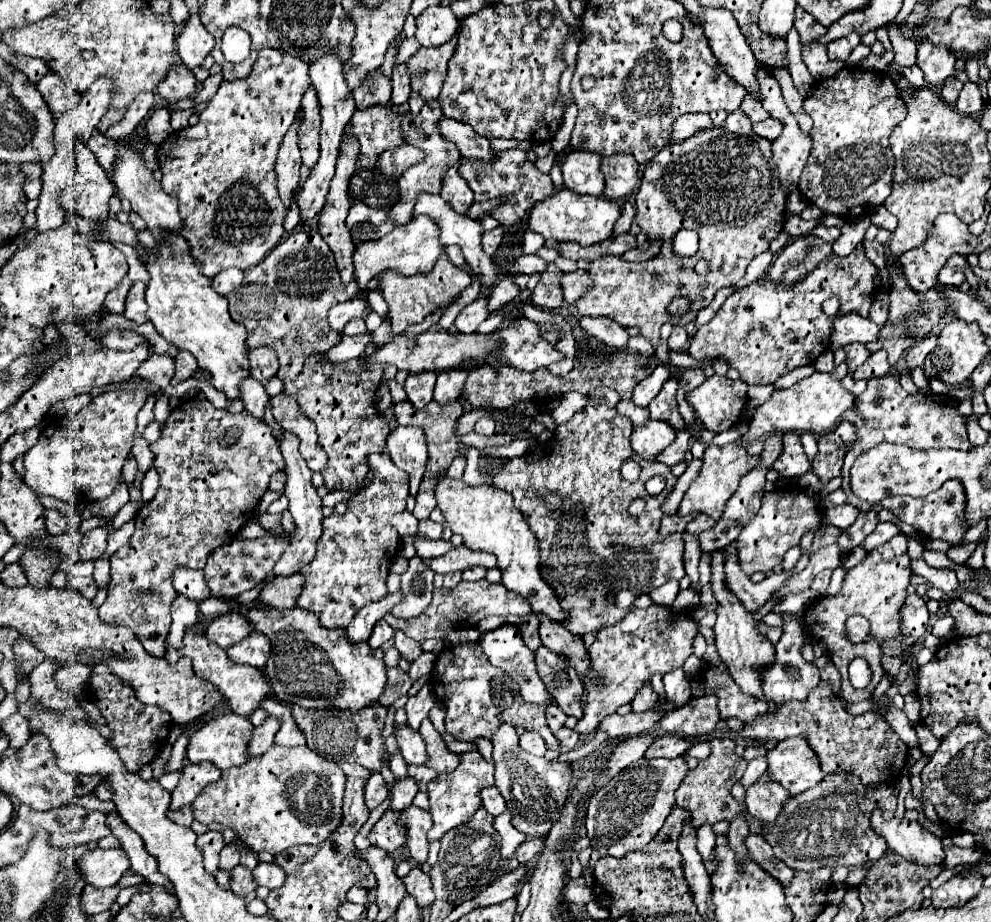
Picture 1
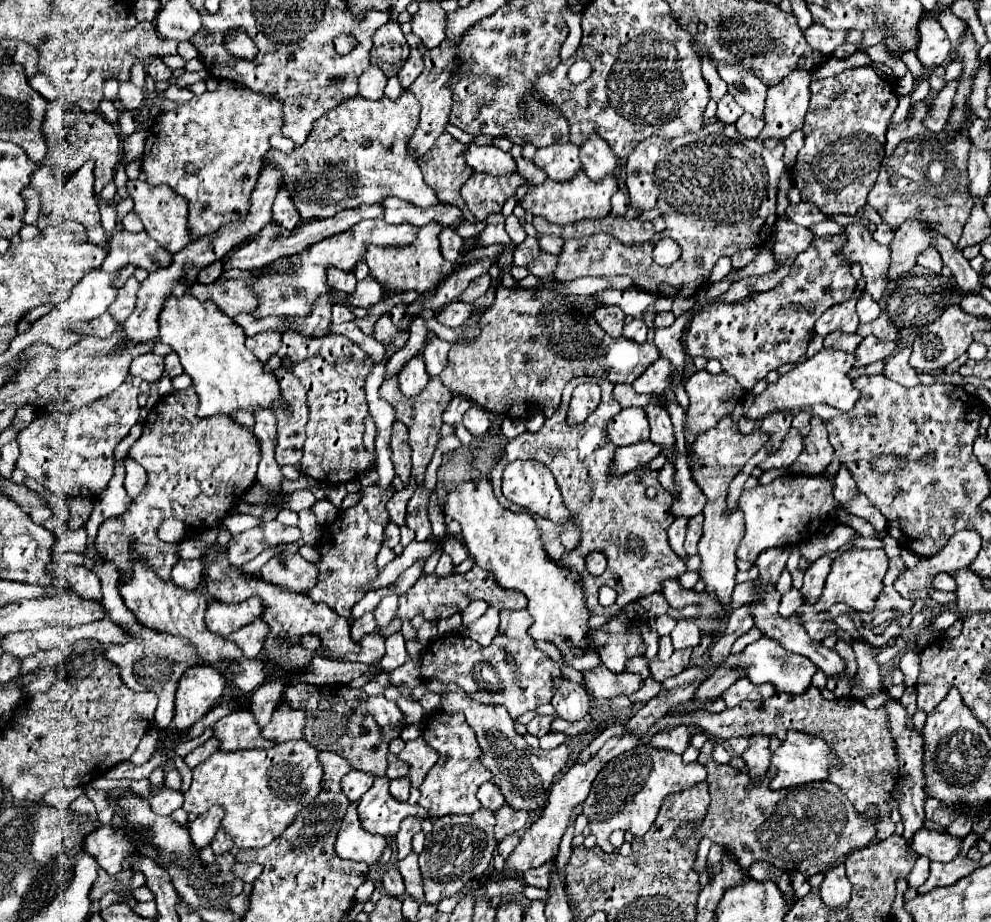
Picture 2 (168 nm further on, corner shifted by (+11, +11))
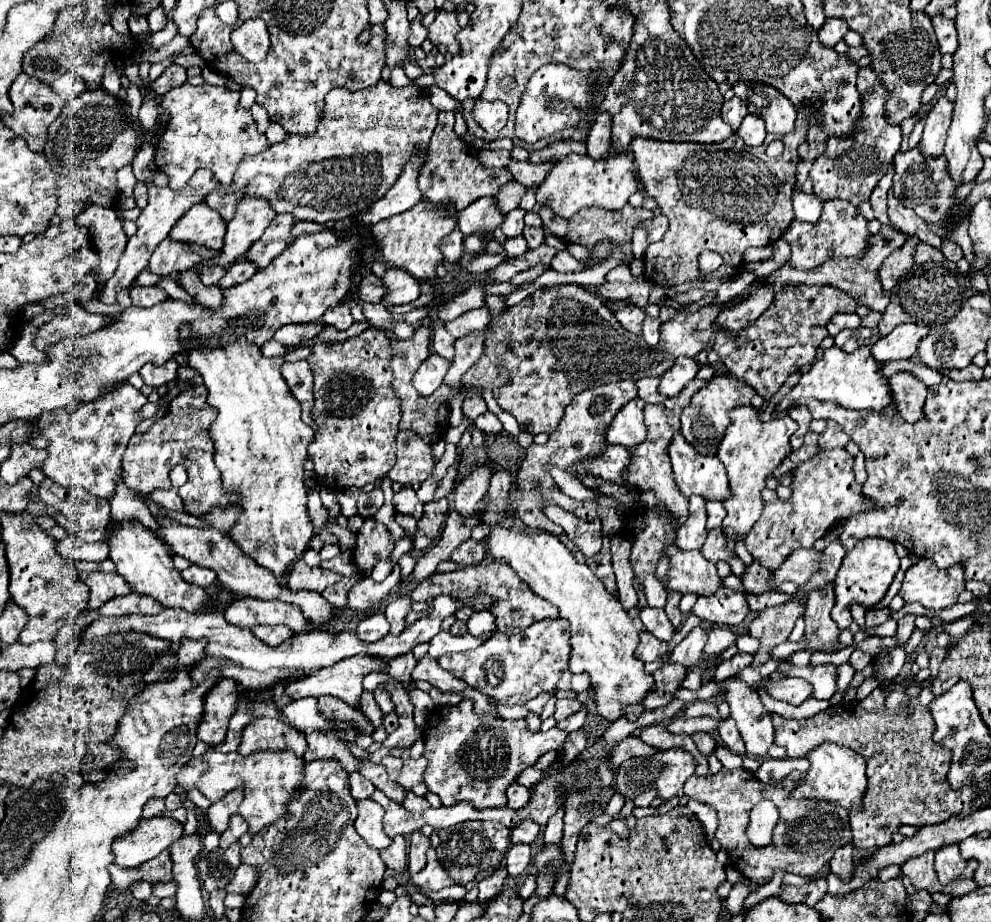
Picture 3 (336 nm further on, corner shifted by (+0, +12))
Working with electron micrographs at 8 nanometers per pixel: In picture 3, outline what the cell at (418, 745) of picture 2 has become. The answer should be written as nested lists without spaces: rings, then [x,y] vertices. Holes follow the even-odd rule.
[[[419,756],[419,758],[405,758],[403,770],[401,770],[397,782],[399,782],[405,790],[413,790],[417,796],[425,796],[425,794],[427,794],[425,782],[423,782],[425,768],[427,768],[425,756]]]

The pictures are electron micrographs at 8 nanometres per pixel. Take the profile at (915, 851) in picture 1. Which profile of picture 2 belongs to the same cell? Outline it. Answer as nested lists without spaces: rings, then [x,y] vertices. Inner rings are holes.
[[[920,829],[916,835],[914,835],[914,851],[918,855],[924,855],[928,857],[930,861],[940,861],[940,863],[948,863],[948,861],[954,861],[956,855],[960,853],[962,849],[962,839],[960,837],[954,837],[950,835],[948,831],[944,833],[938,833],[934,829]]]

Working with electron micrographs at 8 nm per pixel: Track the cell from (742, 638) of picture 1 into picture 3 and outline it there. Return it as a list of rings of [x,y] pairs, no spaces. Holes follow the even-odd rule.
[[[753,406],[733,408],[733,412],[729,412],[729,416],[731,416],[733,424],[727,428],[727,432],[719,444],[717,458],[725,464],[725,470],[729,476],[729,488],[731,488],[729,496],[723,500],[727,516],[725,516],[721,528],[723,528],[729,552],[735,552],[737,540],[739,538],[745,540],[745,536],[749,534],[749,528],[761,516],[761,510],[763,510],[761,490],[765,488],[765,478],[791,452],[789,436],[797,430],[797,424],[789,416],[761,422],[757,416],[757,410]]]

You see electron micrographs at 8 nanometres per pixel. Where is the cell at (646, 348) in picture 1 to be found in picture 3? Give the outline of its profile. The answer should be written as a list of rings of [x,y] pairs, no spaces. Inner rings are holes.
[[[651,316],[645,318],[645,322],[643,322],[643,340],[649,346],[655,346],[659,342],[659,326],[661,326],[659,318],[651,318]]]

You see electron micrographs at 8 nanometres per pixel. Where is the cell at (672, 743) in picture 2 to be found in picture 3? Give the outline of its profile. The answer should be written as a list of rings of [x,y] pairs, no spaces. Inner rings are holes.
[[[695,732],[691,738],[693,738],[697,750],[699,750],[703,756],[709,756],[709,754],[715,750],[715,746],[717,746],[715,738],[713,738],[711,734],[707,734],[707,732]]]

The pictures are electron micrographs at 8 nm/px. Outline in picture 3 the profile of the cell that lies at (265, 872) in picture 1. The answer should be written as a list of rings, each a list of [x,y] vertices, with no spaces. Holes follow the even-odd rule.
[[[241,864],[237,870],[235,870],[235,876],[233,880],[229,882],[229,886],[225,888],[227,892],[239,892],[239,894],[249,894],[251,888],[255,886],[255,880],[257,880],[257,868],[253,866],[247,866],[247,864]]]

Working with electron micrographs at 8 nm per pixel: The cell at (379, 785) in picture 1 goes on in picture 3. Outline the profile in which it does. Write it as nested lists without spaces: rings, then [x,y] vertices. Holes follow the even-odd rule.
[[[353,772],[349,776],[349,784],[351,784],[351,794],[353,794],[355,800],[365,800],[375,792],[375,786],[367,778],[357,774],[357,772]]]

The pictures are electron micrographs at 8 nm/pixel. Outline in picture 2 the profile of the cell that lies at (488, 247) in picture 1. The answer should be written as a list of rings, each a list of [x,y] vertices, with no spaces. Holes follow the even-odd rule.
[[[494,213],[486,219],[486,229],[478,235],[478,243],[482,247],[488,245],[504,245],[508,247],[512,241],[508,237],[508,233],[504,231],[504,215],[502,213]]]

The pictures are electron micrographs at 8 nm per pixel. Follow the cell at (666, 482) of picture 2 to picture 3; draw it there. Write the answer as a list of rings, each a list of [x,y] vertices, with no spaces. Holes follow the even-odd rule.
[[[689,496],[689,516],[681,528],[677,528],[677,546],[681,550],[697,550],[705,542],[707,512],[701,496]]]

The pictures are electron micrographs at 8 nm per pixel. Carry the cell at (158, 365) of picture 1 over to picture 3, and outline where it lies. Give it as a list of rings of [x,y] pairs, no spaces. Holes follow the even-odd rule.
[[[169,360],[161,366],[157,364],[145,364],[141,370],[139,370],[143,382],[147,386],[153,386],[153,388],[159,388],[177,378],[177,362],[175,360]]]

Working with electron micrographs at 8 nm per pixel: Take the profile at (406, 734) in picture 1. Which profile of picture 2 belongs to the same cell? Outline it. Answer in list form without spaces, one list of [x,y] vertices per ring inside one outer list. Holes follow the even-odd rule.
[[[370,695],[368,697],[368,711],[372,713],[372,717],[376,719],[376,723],[380,727],[386,727],[386,725],[392,725],[394,727],[402,719],[402,713],[396,707],[396,703],[394,701],[388,701],[382,695]]]

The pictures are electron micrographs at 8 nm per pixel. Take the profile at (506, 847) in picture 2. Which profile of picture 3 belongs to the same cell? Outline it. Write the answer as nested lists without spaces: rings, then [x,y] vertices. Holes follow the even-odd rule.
[[[513,844],[505,858],[505,866],[511,876],[519,876],[527,868],[529,862],[531,862],[531,846],[529,844],[517,844],[517,846]]]

